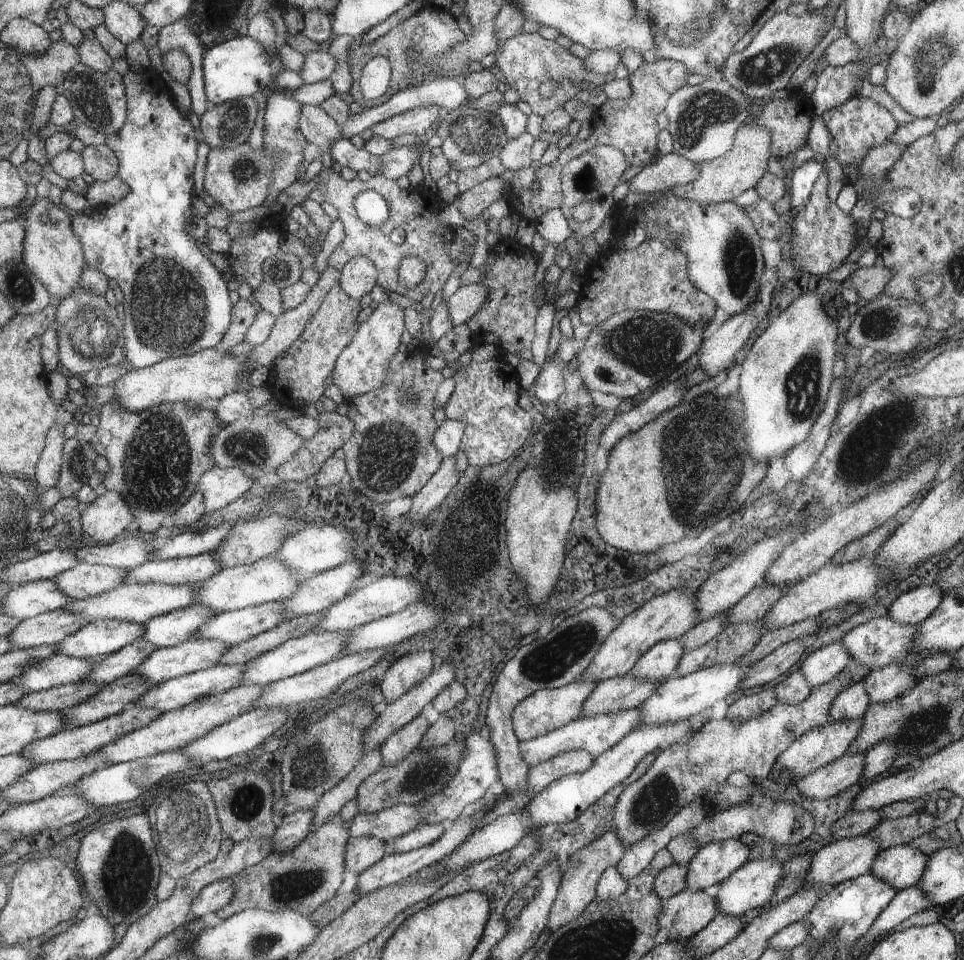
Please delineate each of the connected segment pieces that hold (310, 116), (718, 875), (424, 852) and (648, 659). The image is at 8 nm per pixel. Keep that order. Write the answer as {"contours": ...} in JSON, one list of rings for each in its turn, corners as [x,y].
{"contours":[[[[303,105],[300,121],[302,135],[312,144],[327,150],[337,141],[343,139],[341,126],[338,125],[319,106]]],[[[739,839],[710,842],[702,847],[688,864],[686,887],[706,890],[718,882],[726,881],[736,870],[748,862],[750,848]]],[[[497,792],[486,798],[486,803],[482,808],[475,811],[470,816],[460,816],[457,818],[452,829],[445,830],[442,836],[432,845],[422,847],[421,849],[410,851],[407,853],[398,854],[385,854],[377,863],[365,868],[358,876],[358,880],[355,882],[355,891],[362,897],[368,893],[374,892],[377,888],[393,885],[403,881],[406,877],[424,871],[425,868],[431,867],[436,864],[440,859],[443,859],[447,854],[450,854],[456,847],[461,845],[463,840],[466,840],[467,836],[472,834],[472,831],[486,821],[493,818],[492,808],[497,804]]],[[[668,638],[668,640],[658,642],[658,645],[648,650],[631,672],[638,678],[662,682],[662,680],[675,675],[685,654],[686,644],[684,639]]]]}

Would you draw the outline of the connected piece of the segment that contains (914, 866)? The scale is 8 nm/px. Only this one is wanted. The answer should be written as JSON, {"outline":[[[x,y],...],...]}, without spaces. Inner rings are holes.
{"outline":[[[909,844],[882,850],[873,864],[871,874],[882,878],[898,891],[917,885],[922,880],[930,858]]]}

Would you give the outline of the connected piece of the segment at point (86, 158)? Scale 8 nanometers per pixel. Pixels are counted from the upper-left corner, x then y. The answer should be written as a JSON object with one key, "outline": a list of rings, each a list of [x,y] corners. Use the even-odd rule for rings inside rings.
{"outline":[[[105,144],[86,146],[80,153],[84,172],[94,181],[109,181],[120,173],[120,160]]]}

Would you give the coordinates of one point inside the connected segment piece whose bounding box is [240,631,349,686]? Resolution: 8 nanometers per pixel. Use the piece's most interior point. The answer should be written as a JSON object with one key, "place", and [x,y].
{"place":[295,656]}

